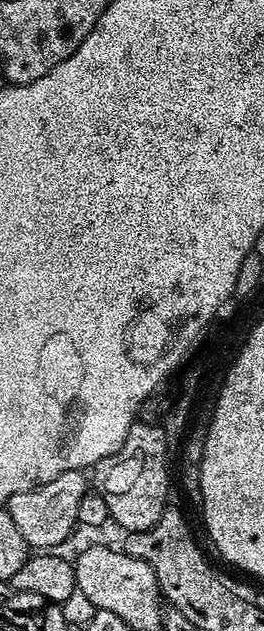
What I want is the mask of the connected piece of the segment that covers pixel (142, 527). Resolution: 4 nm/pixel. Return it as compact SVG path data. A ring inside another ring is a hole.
M135 422L131 427L124 445L112 453L112 457L104 457L92 468L92 483L96 486L97 494L104 497L104 505L108 505L108 513L113 522L123 527L123 532L146 531L166 512L170 495L170 447L166 444L166 435L161 426L152 423Z

